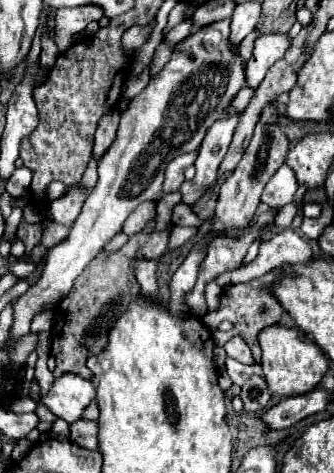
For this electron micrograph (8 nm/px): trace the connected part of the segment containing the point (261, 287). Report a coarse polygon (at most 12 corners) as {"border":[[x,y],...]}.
{"border":[[279,268],[251,282],[229,284],[219,308],[203,316],[217,330],[231,334],[261,358],[257,334],[285,312],[273,296]]}

